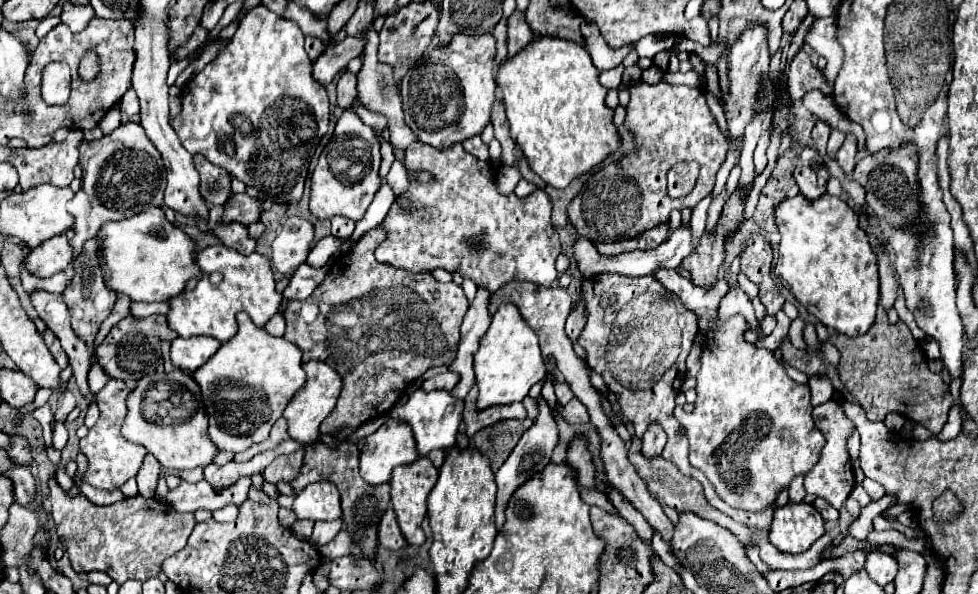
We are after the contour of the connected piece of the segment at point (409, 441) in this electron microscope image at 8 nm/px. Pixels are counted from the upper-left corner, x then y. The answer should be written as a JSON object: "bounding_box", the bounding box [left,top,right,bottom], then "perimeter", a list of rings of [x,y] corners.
{"bounding_box":[360,417,416,485],"perimeter":[[[390,417],[376,433],[366,437],[360,453],[360,475],[372,485],[388,483],[396,465],[408,465],[416,459],[410,425]]]}

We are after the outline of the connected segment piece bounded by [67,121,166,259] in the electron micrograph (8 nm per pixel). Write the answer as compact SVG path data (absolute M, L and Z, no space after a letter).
M134 121L120 125L114 133L98 141L82 141L80 167L84 171L82 187L67 203L68 212L74 215L74 239L70 239L74 259L80 255L82 245L92 239L104 223L132 217L148 207L160 207L166 189L166 171L162 175L160 153L150 139L146 139L142 125Z

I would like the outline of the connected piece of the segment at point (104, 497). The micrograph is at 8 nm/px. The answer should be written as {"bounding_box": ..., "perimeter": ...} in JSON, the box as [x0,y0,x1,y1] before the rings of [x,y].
{"bounding_box":[80,483,124,505],"perimeter":[[[88,483],[80,485],[80,491],[94,503],[94,505],[112,505],[116,501],[122,501],[124,495],[120,489],[110,489],[110,491],[98,491],[96,487],[90,487]]]}

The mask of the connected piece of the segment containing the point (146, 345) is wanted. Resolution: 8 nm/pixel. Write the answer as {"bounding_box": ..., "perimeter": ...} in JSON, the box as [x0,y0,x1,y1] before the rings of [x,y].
{"bounding_box":[96,315,176,381],"perimeter":[[[128,315],[110,329],[106,339],[98,347],[96,357],[108,377],[122,379],[122,381],[138,381],[140,377],[154,373],[158,369],[158,365],[162,363],[160,341],[162,339],[172,341],[174,337],[176,337],[176,333],[168,327],[164,315],[150,315],[144,319],[136,319],[136,317]]]}

